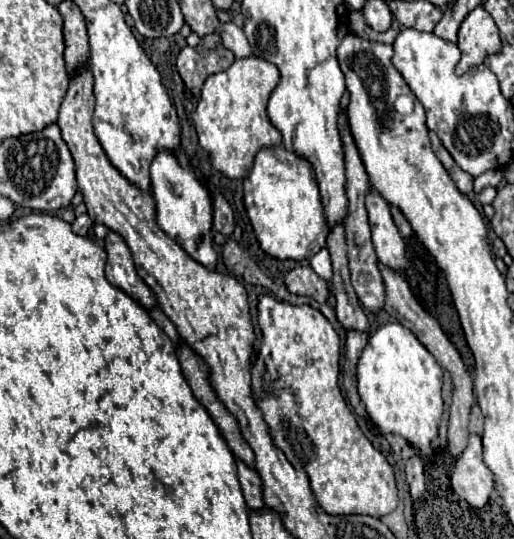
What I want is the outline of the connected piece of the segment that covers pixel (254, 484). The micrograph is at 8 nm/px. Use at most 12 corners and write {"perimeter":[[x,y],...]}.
{"perimeter":[[236,457],[238,481],[250,509],[262,509],[258,473]]}

